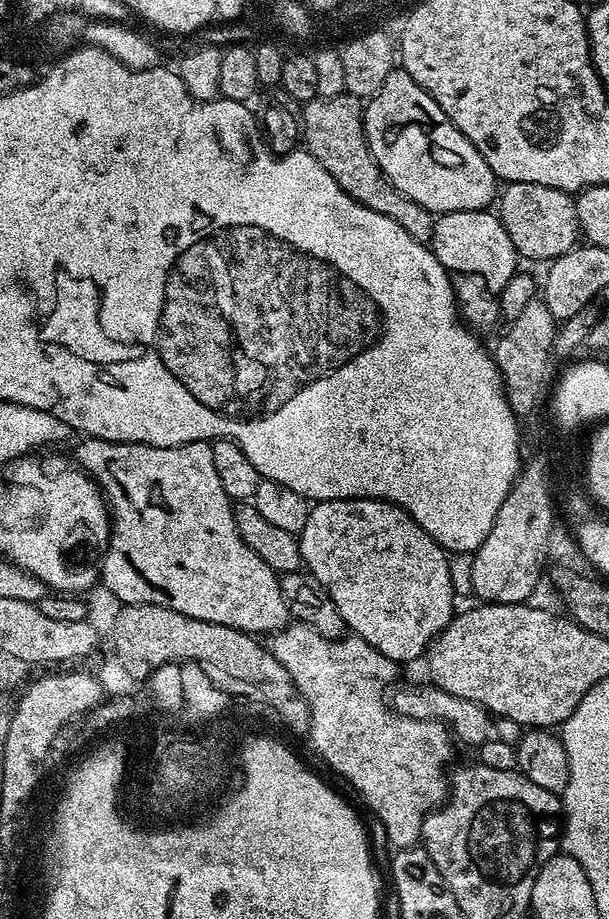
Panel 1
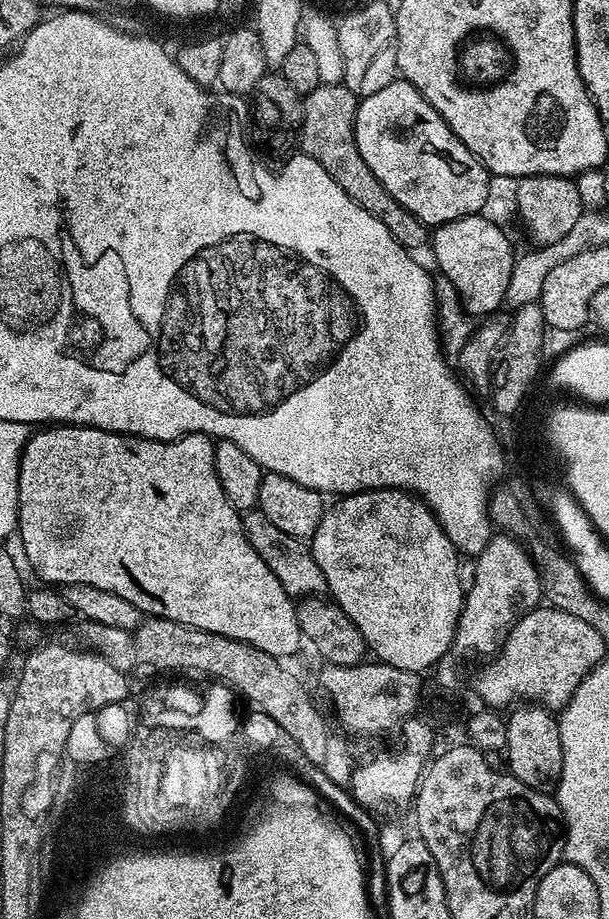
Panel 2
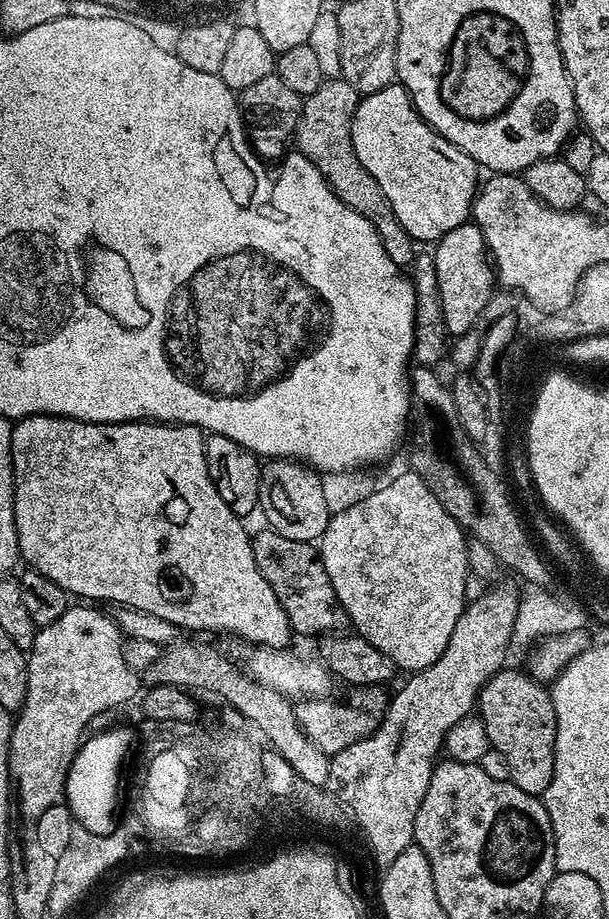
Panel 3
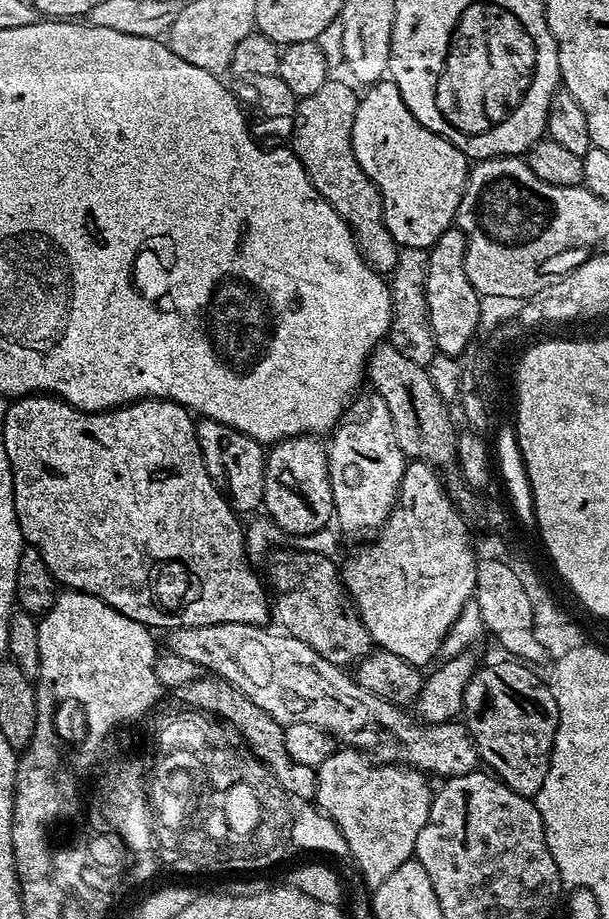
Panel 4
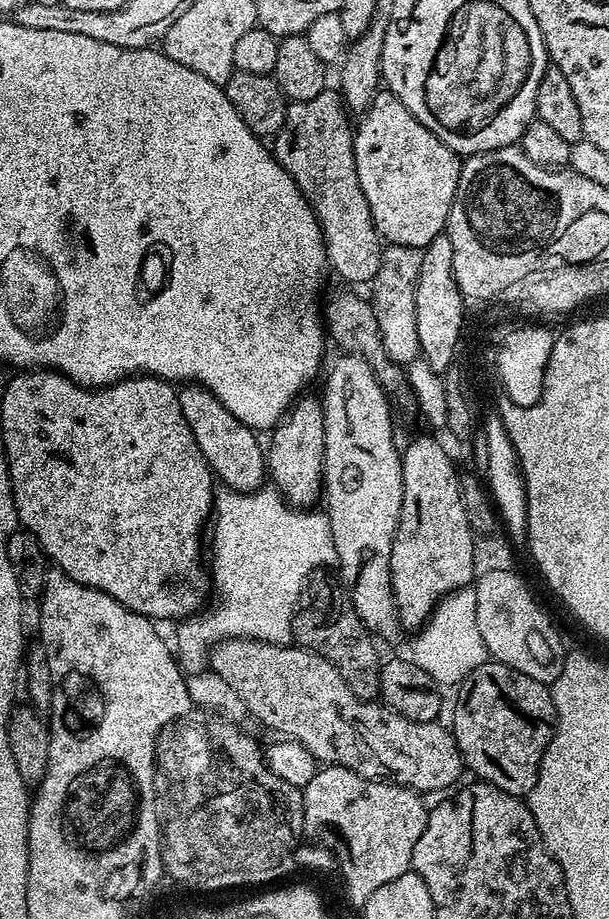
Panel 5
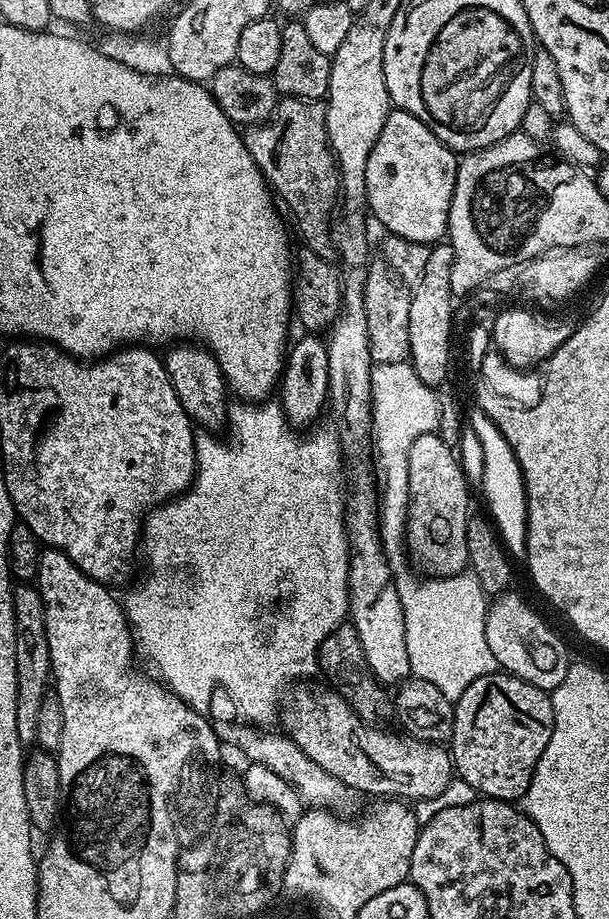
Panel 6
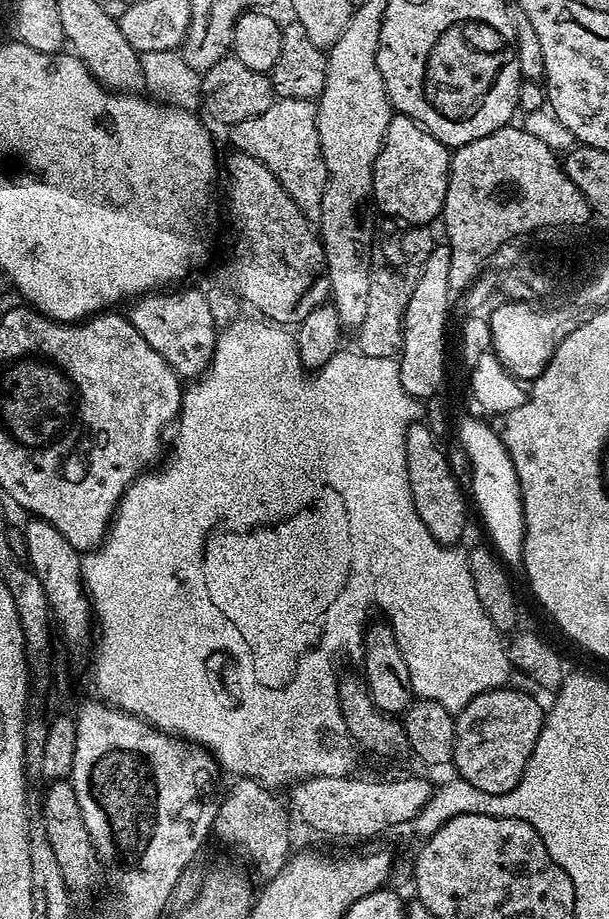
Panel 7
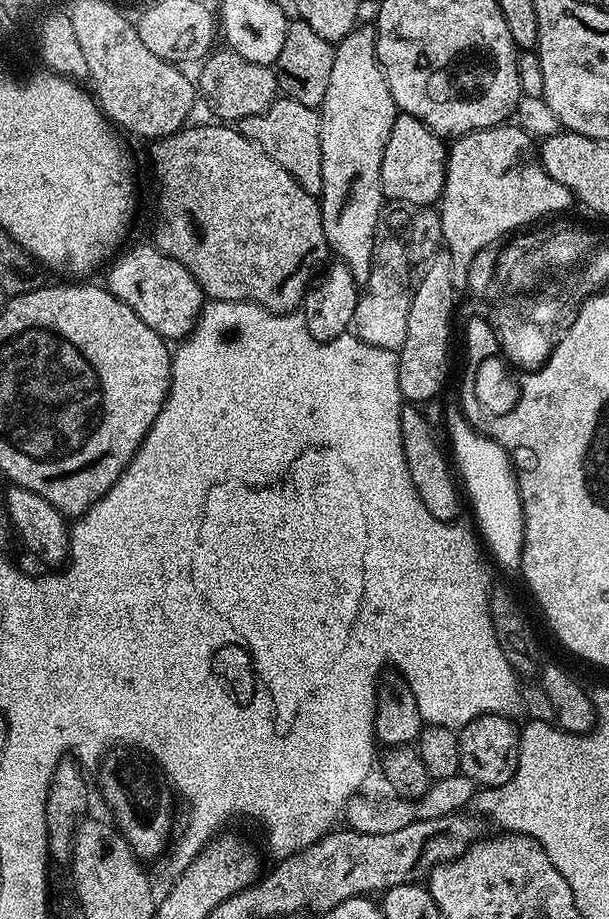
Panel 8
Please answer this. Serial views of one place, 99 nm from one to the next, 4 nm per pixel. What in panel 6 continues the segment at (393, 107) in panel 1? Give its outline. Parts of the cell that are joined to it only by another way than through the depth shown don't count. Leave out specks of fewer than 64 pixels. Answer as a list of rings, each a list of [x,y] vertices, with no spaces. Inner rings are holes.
[[[389,111],[386,126],[382,126],[382,134],[378,134],[378,142],[374,142],[370,158],[366,158],[367,211],[376,215],[376,220],[385,228],[385,233],[401,236],[410,242],[435,245],[448,231],[448,211],[456,185],[457,163],[457,153],[447,148],[421,120],[414,118],[414,114]]]

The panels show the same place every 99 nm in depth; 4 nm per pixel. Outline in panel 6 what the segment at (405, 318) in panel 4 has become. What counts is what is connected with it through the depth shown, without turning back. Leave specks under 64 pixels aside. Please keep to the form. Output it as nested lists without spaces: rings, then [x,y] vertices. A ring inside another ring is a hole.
[[[391,234],[383,237],[380,249],[373,251],[368,266],[368,277],[364,283],[364,301],[366,302],[366,330],[368,345],[373,365],[386,362],[402,362],[410,357],[410,302],[414,290],[418,286],[418,278],[422,278],[422,270],[426,270],[426,258],[430,258],[432,248],[422,242],[410,242],[401,236]]]

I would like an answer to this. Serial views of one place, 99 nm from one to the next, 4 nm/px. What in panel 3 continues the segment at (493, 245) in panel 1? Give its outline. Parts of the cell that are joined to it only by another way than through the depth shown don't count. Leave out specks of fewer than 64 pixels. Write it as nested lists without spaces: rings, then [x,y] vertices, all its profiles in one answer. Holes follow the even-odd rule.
[[[469,222],[450,230],[441,240],[435,241],[434,270],[438,278],[438,294],[442,302],[442,318],[446,322],[449,337],[466,334],[466,330],[476,327],[478,318],[484,315],[486,302],[494,294],[494,264],[488,254],[488,244],[482,230]]]

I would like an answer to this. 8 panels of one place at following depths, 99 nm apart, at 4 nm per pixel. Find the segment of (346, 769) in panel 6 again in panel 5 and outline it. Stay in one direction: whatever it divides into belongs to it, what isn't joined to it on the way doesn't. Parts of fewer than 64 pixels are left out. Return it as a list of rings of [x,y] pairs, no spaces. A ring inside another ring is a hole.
[[[235,636],[229,640],[220,640],[213,644],[207,658],[211,671],[218,673],[222,678],[226,678],[226,682],[234,690],[234,694],[238,694],[238,698],[242,698],[242,702],[248,708],[249,717],[261,720],[268,728],[280,732],[281,737],[289,740],[297,740],[298,743],[306,746],[310,750],[315,759],[323,765],[336,764],[346,769],[352,769],[358,773],[360,777],[366,777],[367,780],[387,779],[391,783],[401,784],[405,788],[412,788],[421,794],[429,794],[428,792],[436,792],[446,788],[451,789],[460,781],[461,774],[465,773],[466,765],[464,756],[461,754],[460,747],[456,741],[456,737],[452,735],[451,727],[440,725],[440,722],[414,722],[410,718],[406,718],[402,714],[398,714],[393,708],[388,707],[383,702],[376,700],[363,700],[354,694],[354,690],[350,690],[350,686],[346,686],[346,682],[342,682],[342,674],[338,674],[338,670],[329,660],[322,658],[316,652],[310,652],[303,646],[289,646],[288,644],[271,644],[270,642],[262,642],[261,640],[245,640],[242,636]]]

